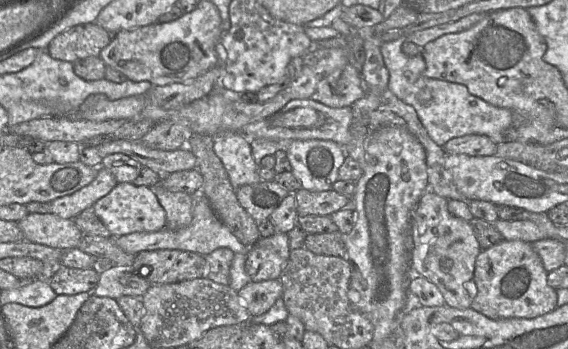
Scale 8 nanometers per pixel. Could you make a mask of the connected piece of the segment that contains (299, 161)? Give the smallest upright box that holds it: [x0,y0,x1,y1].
[286,140,346,192]

